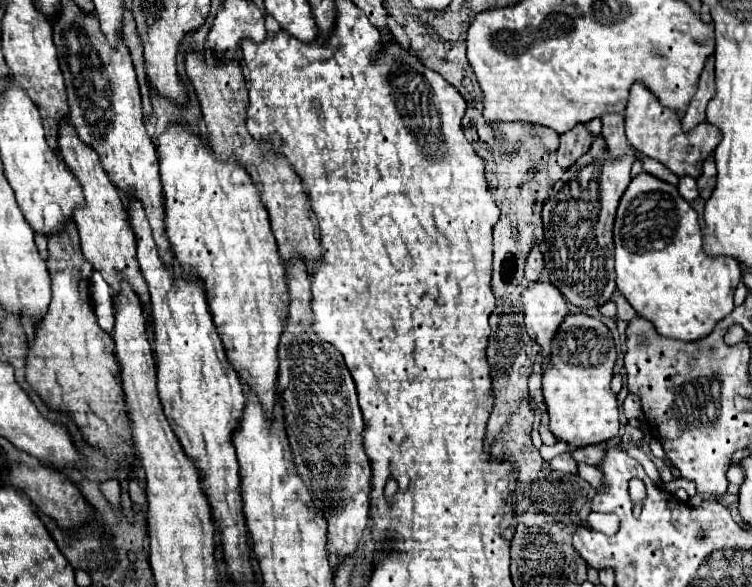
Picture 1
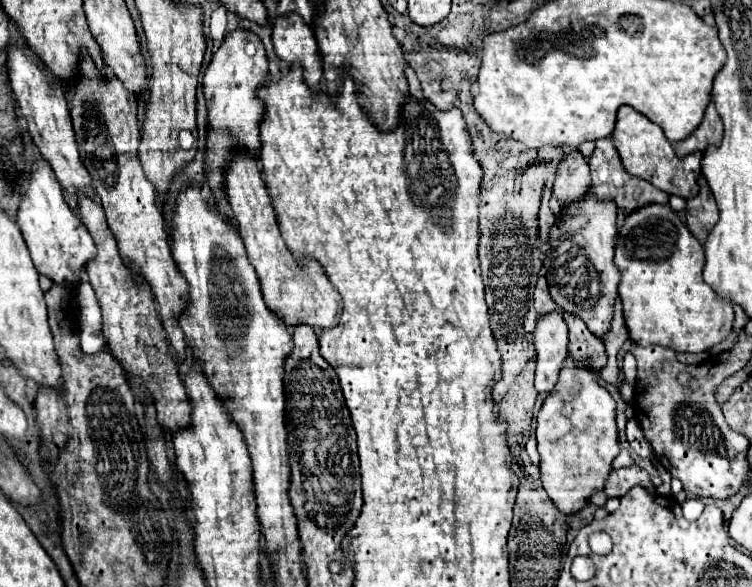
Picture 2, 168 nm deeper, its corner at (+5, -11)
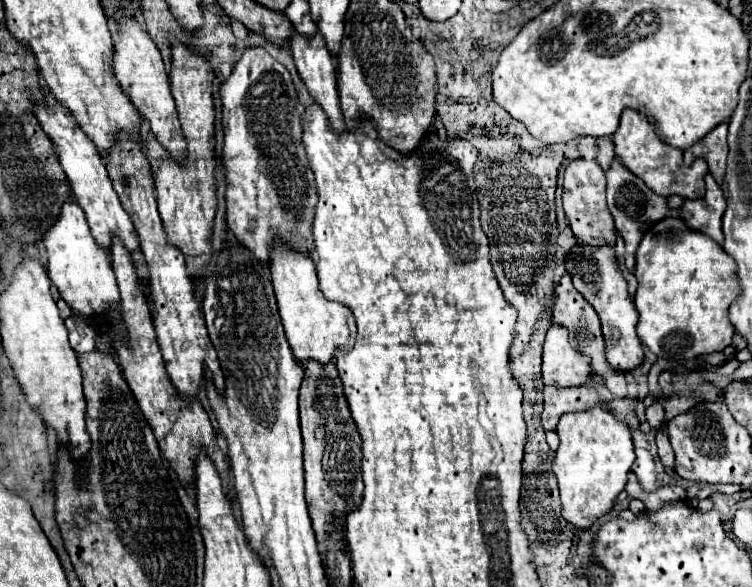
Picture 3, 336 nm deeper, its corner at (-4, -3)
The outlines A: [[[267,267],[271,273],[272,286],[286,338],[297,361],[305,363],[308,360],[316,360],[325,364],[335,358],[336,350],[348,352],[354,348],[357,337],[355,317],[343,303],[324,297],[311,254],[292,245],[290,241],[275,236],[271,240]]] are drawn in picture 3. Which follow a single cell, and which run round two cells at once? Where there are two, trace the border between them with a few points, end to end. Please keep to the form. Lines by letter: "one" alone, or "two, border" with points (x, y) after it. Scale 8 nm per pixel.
A: one

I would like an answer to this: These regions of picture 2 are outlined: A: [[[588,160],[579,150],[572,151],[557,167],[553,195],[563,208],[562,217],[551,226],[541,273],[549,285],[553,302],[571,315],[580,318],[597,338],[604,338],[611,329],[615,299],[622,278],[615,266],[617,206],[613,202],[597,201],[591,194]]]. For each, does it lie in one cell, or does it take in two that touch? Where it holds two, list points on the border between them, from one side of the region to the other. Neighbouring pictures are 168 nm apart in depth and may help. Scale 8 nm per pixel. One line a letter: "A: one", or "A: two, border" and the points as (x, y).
A: two, border (589, 191), (580, 200), (572, 202), (563, 208)

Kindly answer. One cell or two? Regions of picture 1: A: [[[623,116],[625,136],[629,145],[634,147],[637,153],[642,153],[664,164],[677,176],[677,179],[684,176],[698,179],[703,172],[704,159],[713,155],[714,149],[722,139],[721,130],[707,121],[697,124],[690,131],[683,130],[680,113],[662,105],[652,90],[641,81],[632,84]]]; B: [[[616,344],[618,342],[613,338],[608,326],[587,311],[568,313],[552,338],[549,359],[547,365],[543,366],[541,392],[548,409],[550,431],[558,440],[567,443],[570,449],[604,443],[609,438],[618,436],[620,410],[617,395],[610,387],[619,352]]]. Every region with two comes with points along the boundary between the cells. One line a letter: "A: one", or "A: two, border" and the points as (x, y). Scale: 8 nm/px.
A: one
B: one

